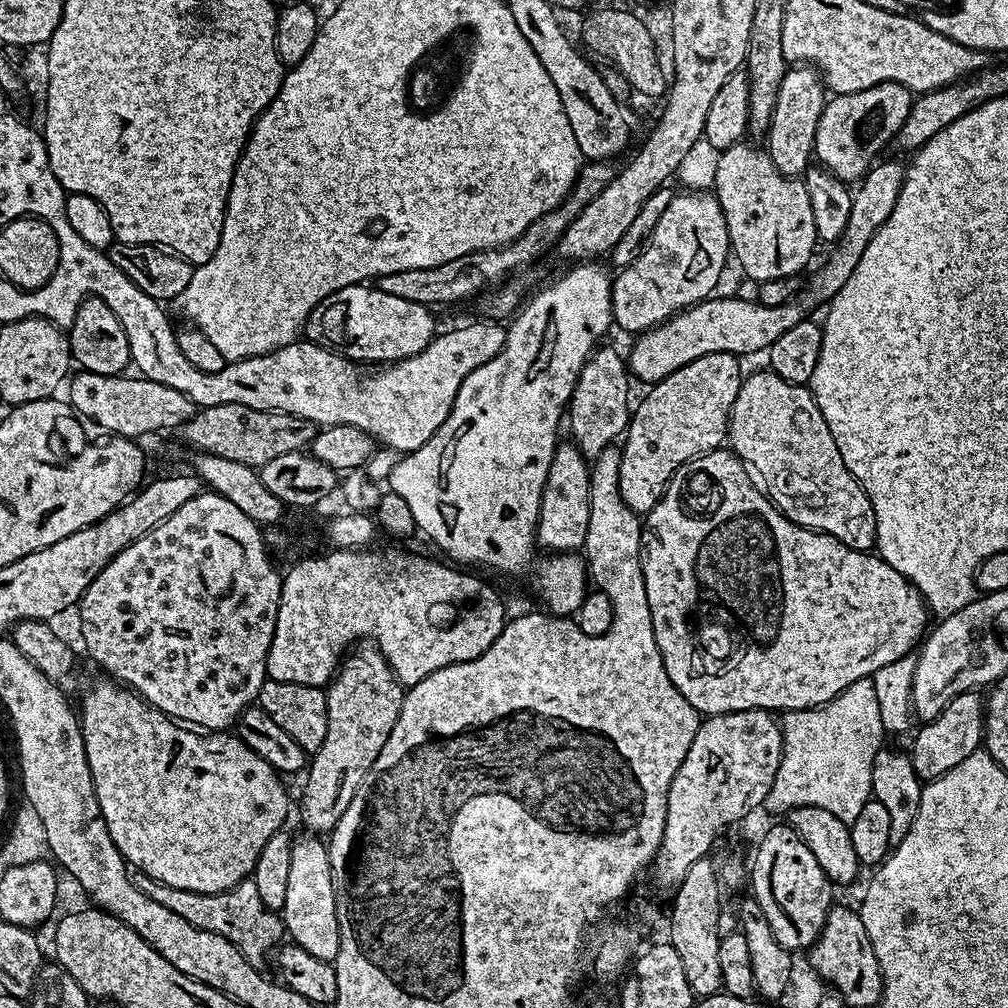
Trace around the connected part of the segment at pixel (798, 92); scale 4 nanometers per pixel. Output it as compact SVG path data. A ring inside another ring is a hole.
M792 66L785 72L782 84L778 86L778 98L774 102L772 121L766 133L766 151L768 157L778 166L783 176L803 177L807 173L814 160L816 151L816 131L818 130L818 118L822 114L826 103L826 89L816 71L811 66Z

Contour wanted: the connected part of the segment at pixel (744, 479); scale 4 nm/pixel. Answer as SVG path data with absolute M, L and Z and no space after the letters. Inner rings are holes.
M721 446L715 448L712 452L703 452L701 456L696 456L690 462L678 466L678 470L668 480L668 485L660 501L643 517L642 527L640 529L640 565L642 566L642 574L646 582L646 598L650 598L650 614L654 622L654 638L658 642L658 650L662 654L662 662L666 666L666 674L670 674L670 682L674 682L674 686L682 694L682 698L686 698L686 702L690 702L690 706L694 706L697 712L703 714L705 717L721 716L727 712L741 712L742 710L754 710L755 708L767 708L769 710L780 708L779 710L783 710L784 712L793 712L799 708L817 708L819 704L829 704L837 694L842 690L846 690L846 686L850 686L859 680L867 680L878 670L882 670L882 666L890 666L894 662L901 660L904 656L909 655L921 643L922 637L929 627L928 620L930 621L930 613L927 604L924 602L924 595L906 577L898 574L898 570L894 570L894 566L890 566L887 560L881 560L879 555L872 552L854 550L842 543L841 540L836 540L834 537L828 536L825 532L816 532L812 528L798 526L790 518L784 516L783 512L757 487L754 480L754 485L752 485L751 479L753 480L753 477L750 475L744 461L727 447Z

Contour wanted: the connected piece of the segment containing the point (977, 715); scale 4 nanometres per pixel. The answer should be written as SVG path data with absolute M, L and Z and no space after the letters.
M976 690L958 694L950 702L950 706L946 706L946 710L938 714L938 718L921 723L920 729L919 727L915 729L917 732L912 740L910 755L920 781L927 782L942 778L946 770L954 770L958 762L970 758L970 754L974 754L981 747L984 734L985 701L980 695L981 693Z

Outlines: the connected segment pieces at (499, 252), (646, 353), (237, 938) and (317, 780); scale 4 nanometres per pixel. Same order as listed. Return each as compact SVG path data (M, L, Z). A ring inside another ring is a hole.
M593 160L591 162L581 163L580 172L576 176L576 181L572 183L572 188L568 191L568 196L560 204L559 208L551 208L544 213L542 218L538 218L523 232L518 238L514 238L512 244L503 244L501 248L487 248L486 250L478 250L470 254L462 254L462 258L454 258L454 262L442 262L442 266L430 266L429 268L419 268L418 270L402 270L394 274L386 274L379 277L378 287L386 294L394 294L394 298L406 298L406 302L418 302L429 306L437 306L436 304L450 304L458 300L466 300L470 296L476 296L480 291L495 289L497 286L505 283L509 279L511 272L516 272L519 268L530 263L531 260L539 258L543 252L551 253L555 249L556 243L560 241L560 235L567 230L570 222L574 222L574 218L578 218L578 214L588 205L594 198L598 198L598 194L602 194L602 190L606 190L606 186L616 177L617 169L611 168L611 163L602 160Z
M883 160L873 163L864 179L859 181L857 188L860 189L852 192L850 218L846 221L846 230L842 230L836 243L831 245L829 252L832 253L829 254L828 261L809 278L805 288L803 285L790 300L778 306L764 306L757 302L739 300L732 294L722 297L721 300L701 300L700 303L677 312L664 323L657 324L656 327L635 337L636 345L633 346L632 353L627 353L626 356L629 373L635 379L637 376L644 386L651 386L657 380L665 380L674 370L686 366L686 362L694 362L694 358L702 358L706 354L730 352L740 358L743 357L743 352L763 353L778 338L782 338L782 334L790 330L790 326L798 326L798 322L809 319L815 308L823 309L835 298L838 290L846 286L870 238L874 238L882 222L890 218L894 202L898 202L906 171L905 165L900 165L896 160Z
M250 878L218 894L198 894L163 886L153 887L150 894L154 902L162 902L162 906L174 910L174 914L182 914L182 918L186 918L186 922L195 928L210 930L226 938L248 961L257 966L263 965L264 955L268 951L271 953L286 936L283 919L268 908L266 902L262 902L258 886Z
M356 646L345 655L326 688L326 742L307 765L308 781L300 796L300 820L309 833L331 833L338 818L346 814L346 806L374 766L374 758L382 754L382 746L386 746L386 738L402 714L405 691L379 648Z

